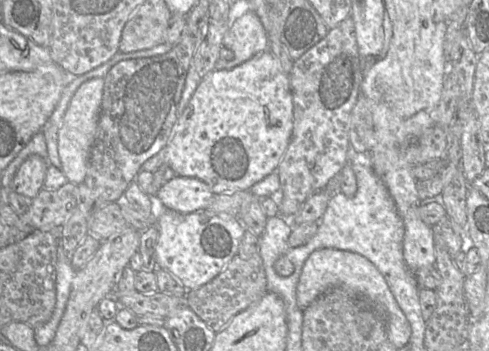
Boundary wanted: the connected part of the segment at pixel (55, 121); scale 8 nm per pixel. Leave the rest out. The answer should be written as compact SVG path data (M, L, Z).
M67 82L58 104L41 130L47 147L47 161L59 169L61 161L58 154L58 131L73 95L73 84Z

